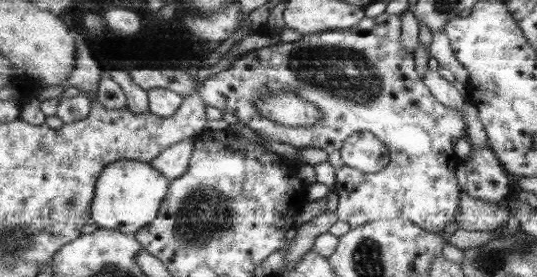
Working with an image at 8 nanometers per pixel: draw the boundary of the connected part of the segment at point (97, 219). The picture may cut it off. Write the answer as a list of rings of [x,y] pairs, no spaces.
[[[114,161],[101,172],[92,201],[91,222],[101,229],[134,234],[148,226],[159,215],[168,195],[170,181],[152,164],[143,161]]]

